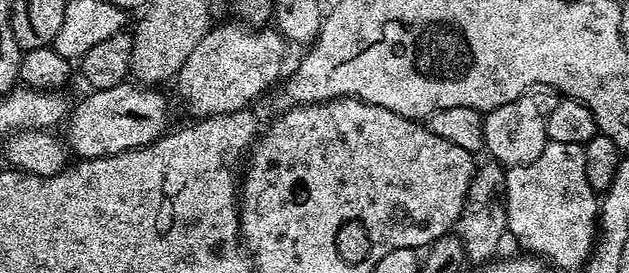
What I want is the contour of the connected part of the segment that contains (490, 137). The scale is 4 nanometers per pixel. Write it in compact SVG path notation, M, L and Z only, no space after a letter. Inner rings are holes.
M535 85L525 89L522 95L518 95L518 99L497 109L487 110L483 114L484 149L492 156L489 158L505 167L524 165L538 159L550 140L546 119L561 99L561 94L554 87Z

